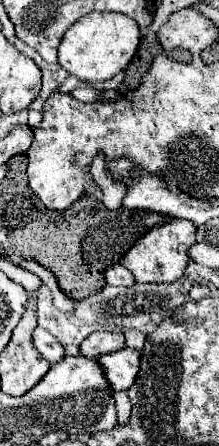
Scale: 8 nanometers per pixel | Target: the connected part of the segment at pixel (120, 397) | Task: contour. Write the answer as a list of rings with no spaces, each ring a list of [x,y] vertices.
[[[126,390],[116,392],[116,394],[114,394],[114,400],[116,400],[118,424],[126,424],[126,420],[130,418],[130,398],[128,398],[128,392],[126,392]]]

